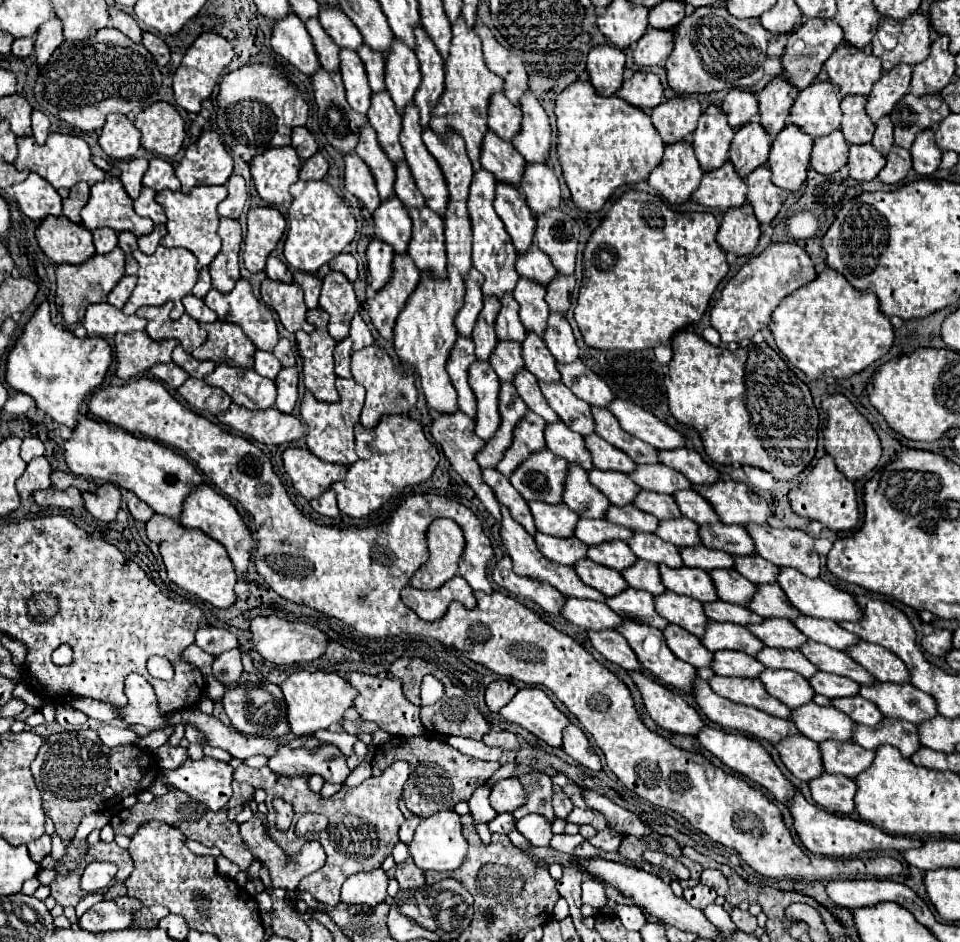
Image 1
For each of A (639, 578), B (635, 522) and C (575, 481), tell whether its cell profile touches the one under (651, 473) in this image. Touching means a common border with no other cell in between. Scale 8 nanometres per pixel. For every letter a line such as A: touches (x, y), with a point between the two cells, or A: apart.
A: apart
B: apart
C: apart

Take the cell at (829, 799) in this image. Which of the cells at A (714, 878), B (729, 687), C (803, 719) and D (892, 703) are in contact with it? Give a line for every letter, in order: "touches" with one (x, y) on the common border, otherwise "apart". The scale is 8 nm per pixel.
A: apart
B: apart
C: apart
D: apart

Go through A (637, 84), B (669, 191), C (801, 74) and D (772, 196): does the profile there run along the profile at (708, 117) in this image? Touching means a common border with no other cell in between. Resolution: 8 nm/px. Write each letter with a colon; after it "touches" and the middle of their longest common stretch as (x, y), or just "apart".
A: apart
B: touches (696, 155)
C: apart
D: apart

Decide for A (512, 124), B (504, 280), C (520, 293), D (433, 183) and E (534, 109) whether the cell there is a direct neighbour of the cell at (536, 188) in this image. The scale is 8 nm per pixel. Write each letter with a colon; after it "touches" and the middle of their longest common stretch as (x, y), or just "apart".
A: apart
B: apart
C: apart
D: apart
E: touches (536, 163)

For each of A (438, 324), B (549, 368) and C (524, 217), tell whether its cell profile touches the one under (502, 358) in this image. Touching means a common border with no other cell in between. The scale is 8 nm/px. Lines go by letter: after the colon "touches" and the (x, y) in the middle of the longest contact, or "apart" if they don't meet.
A: apart
B: touches (522, 356)
C: apart

